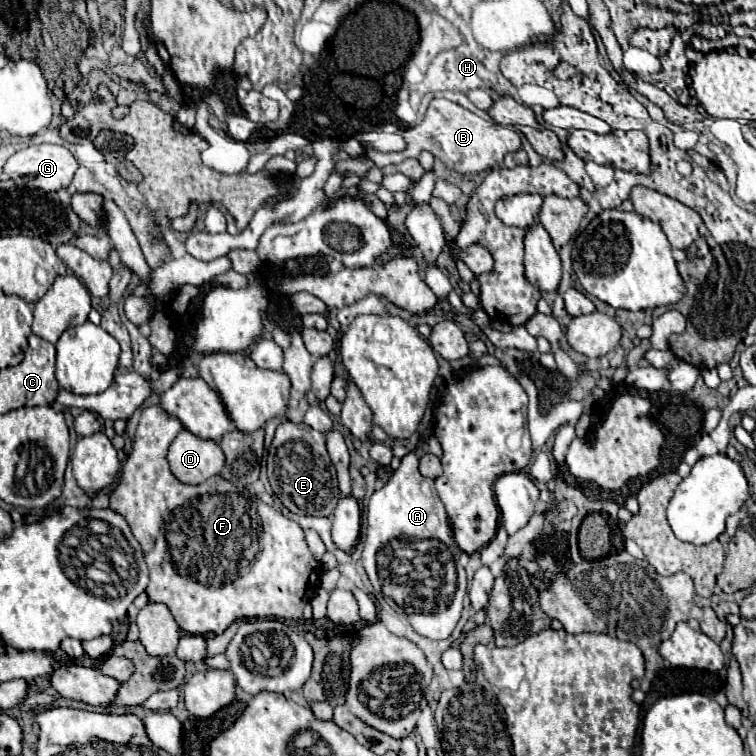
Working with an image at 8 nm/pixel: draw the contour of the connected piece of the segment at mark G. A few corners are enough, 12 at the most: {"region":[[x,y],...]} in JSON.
{"region":[[64,145],[16,151],[4,173],[18,187],[66,189],[78,163]]}

